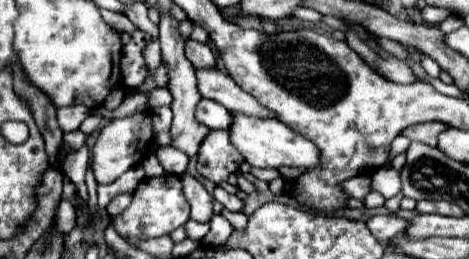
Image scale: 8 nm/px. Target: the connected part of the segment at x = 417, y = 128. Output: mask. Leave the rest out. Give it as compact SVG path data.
M426 122L426 124L414 124L414 126L406 128L402 134L408 136L410 140L416 140L416 142L424 142L424 144L436 146L438 134L444 132L446 128L448 128L448 124L444 124L444 122Z

